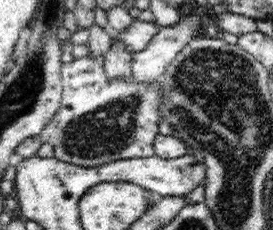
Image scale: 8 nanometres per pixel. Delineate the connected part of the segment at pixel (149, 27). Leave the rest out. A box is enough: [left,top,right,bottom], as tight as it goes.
[112,19,163,54]

